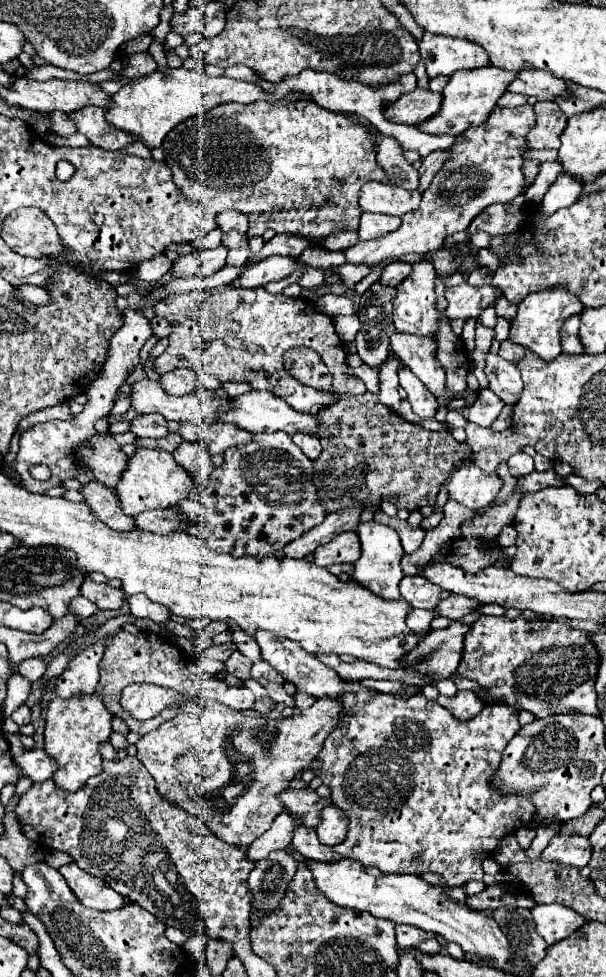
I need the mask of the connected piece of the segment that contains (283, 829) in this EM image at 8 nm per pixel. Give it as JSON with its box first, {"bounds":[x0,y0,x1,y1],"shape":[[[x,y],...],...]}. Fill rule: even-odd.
{"bounds":[248,810,300,862],"shape":[[[282,810],[272,822],[272,826],[260,838],[256,838],[254,844],[250,844],[248,858],[252,862],[258,862],[260,858],[266,858],[272,850],[286,850],[286,846],[292,842],[296,826],[300,824],[300,818],[292,816],[288,810]]]}

